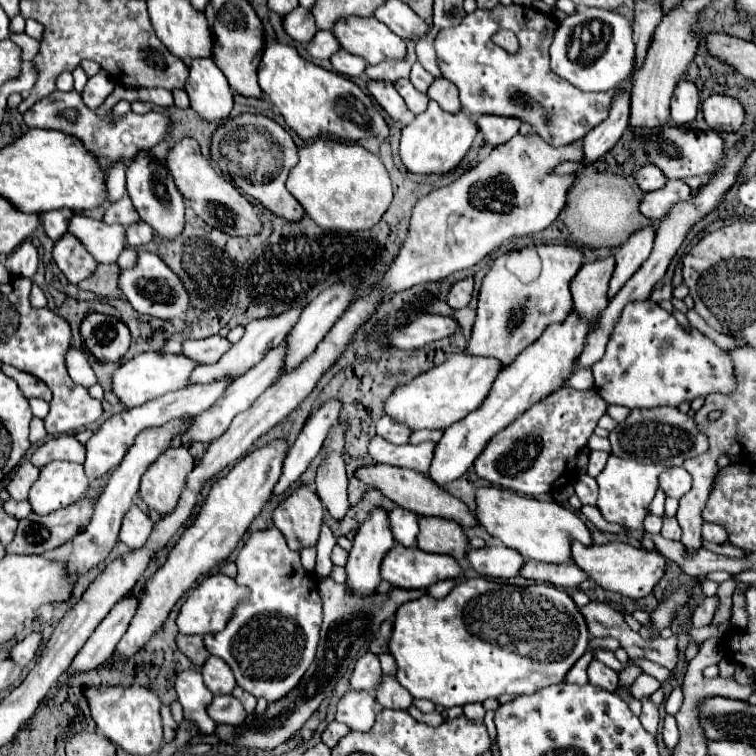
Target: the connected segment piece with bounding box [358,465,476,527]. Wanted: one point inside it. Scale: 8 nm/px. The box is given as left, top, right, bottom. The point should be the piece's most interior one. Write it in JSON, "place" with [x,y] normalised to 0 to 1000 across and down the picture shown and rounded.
{"place":[541,647]}

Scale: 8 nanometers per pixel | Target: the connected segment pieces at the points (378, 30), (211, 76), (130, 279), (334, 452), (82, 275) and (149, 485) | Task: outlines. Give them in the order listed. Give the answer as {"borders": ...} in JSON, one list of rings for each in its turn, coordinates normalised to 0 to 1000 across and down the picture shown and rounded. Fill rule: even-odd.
{"borders":[[[[497,22],[450,25],[442,33],[439,44],[450,54],[452,65],[458,65],[466,73],[481,75],[489,86],[500,86],[513,78],[529,81],[540,70],[537,54],[521,46]]],[[[262,78],[251,83],[246,123],[254,144],[272,160],[296,160],[310,139],[307,118],[280,78]]],[[[196,332],[183,335],[183,351],[177,356],[161,356],[156,377],[164,393],[172,398],[172,403],[190,417],[201,417],[209,422],[243,422],[254,409],[254,398],[246,388],[246,380],[241,377],[241,369],[222,351],[217,351],[217,345],[209,337]]],[[[444,560],[431,583],[429,583],[429,594],[434,594],[434,604],[426,610],[426,615],[421,618],[418,626],[418,636],[415,636],[415,649],[421,652],[421,660],[426,663],[429,673],[439,681],[439,687],[450,689],[458,684],[460,676],[460,634],[458,634],[458,620],[455,620],[455,570],[458,562],[455,560]]],[[[87,308],[82,316],[74,319],[71,345],[77,348],[77,353],[90,366],[93,374],[106,374],[116,369],[130,351],[124,340],[114,335],[114,327],[101,313],[93,313],[93,308]]],[[[246,589],[225,591],[217,597],[188,628],[185,652],[196,673],[209,679],[228,679],[241,655],[241,642],[257,620],[257,604]]]]}

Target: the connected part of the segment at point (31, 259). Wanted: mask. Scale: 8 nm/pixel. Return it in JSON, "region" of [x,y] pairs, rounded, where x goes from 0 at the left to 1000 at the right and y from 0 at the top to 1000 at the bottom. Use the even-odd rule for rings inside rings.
{"region":[[[34,316],[19,335],[13,335],[5,345],[8,356],[19,366],[42,366],[50,353],[50,332],[40,316]]]}

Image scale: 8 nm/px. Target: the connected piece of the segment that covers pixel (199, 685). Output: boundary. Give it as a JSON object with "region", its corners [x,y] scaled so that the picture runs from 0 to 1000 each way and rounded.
{"region":[[[243,888],[233,898],[233,917],[235,927],[243,935],[243,951],[262,964],[265,972],[283,972],[288,956],[278,951],[272,943],[272,933],[283,925],[280,917],[272,911],[265,888]]]}

